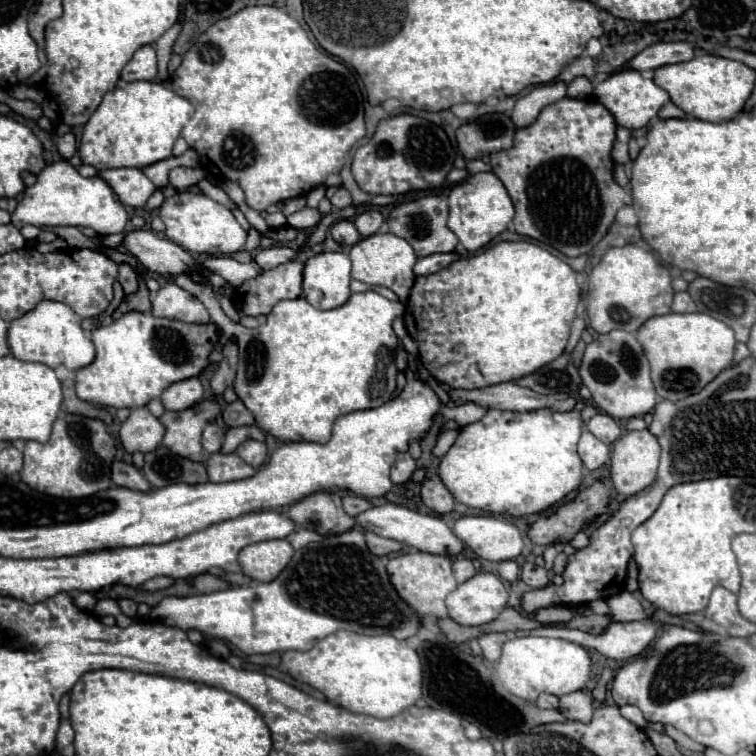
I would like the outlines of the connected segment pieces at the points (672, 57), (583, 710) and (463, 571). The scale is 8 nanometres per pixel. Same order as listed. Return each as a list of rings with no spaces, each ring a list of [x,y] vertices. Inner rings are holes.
[[[655,43],[647,49],[643,49],[639,55],[635,55],[627,65],[637,71],[649,71],[657,69],[669,63],[681,63],[693,59],[693,45],[689,43]]]
[[[575,691],[559,697],[559,711],[569,721],[589,723],[593,717],[593,699],[585,691]]]
[[[455,559],[455,561],[453,561],[453,575],[455,575],[455,579],[457,579],[459,583],[467,581],[467,579],[473,577],[475,573],[477,573],[477,571],[475,571],[475,567],[473,567],[471,561],[467,561],[467,559]]]

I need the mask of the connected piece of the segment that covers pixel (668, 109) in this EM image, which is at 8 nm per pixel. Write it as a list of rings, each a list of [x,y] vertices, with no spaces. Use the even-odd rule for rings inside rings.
[[[665,103],[663,107],[661,107],[661,111],[659,111],[659,117],[661,119],[671,119],[671,117],[685,117],[685,113],[675,105],[675,103]]]

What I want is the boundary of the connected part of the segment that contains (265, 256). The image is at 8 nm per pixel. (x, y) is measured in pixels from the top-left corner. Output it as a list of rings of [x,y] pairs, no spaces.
[[[273,245],[269,249],[263,249],[257,255],[257,263],[261,269],[273,269],[281,263],[287,263],[295,257],[295,251],[291,247],[283,247],[283,245]]]

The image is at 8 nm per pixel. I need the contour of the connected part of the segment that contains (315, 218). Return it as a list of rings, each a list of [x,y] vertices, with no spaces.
[[[303,207],[301,211],[297,211],[297,213],[289,215],[289,217],[287,217],[287,221],[289,221],[289,225],[291,225],[291,227],[295,227],[295,229],[303,231],[303,229],[313,229],[313,227],[321,221],[321,215],[319,215],[319,211],[317,211],[317,209]]]

